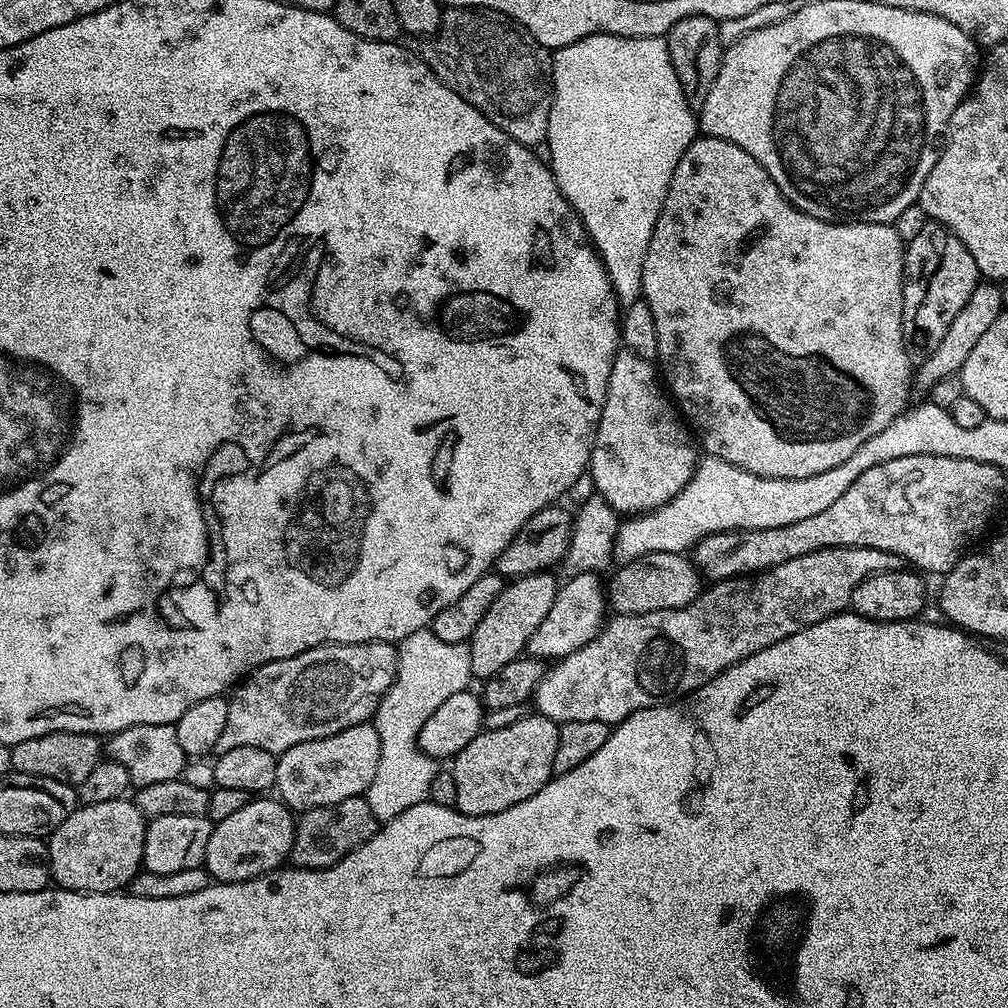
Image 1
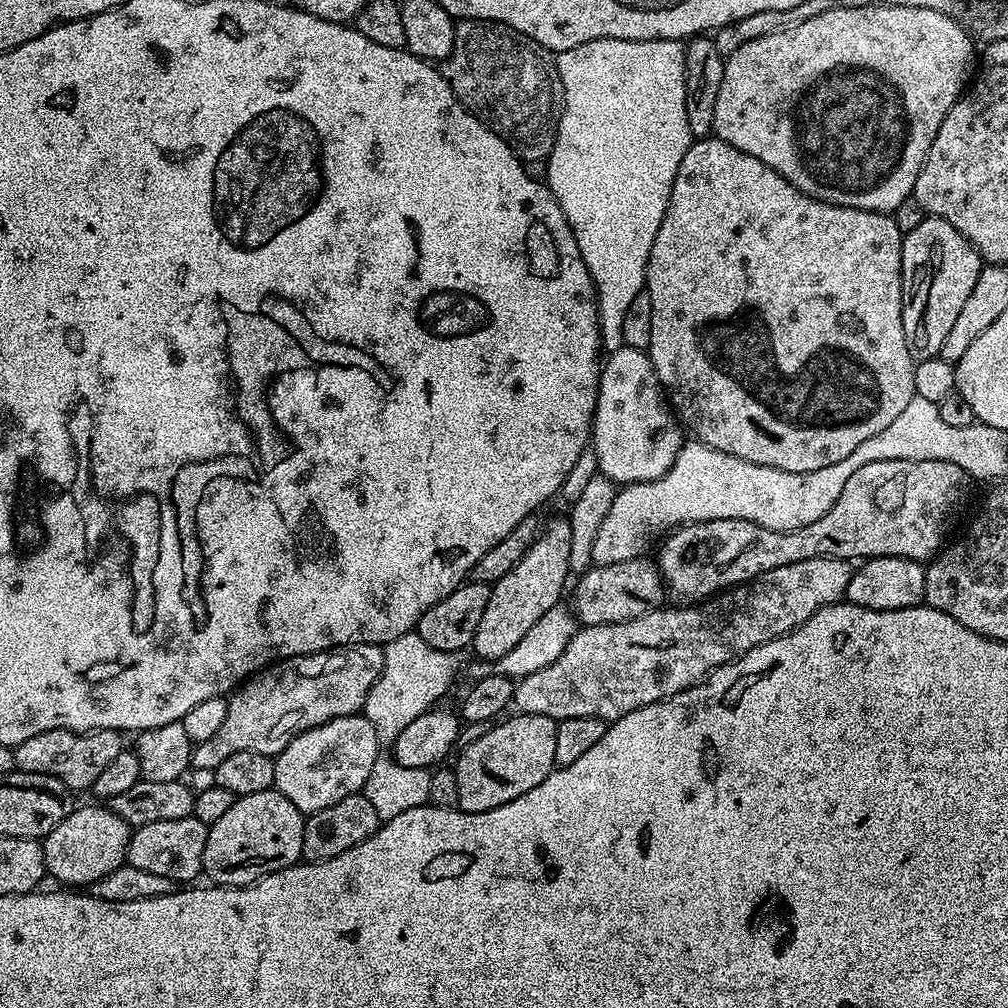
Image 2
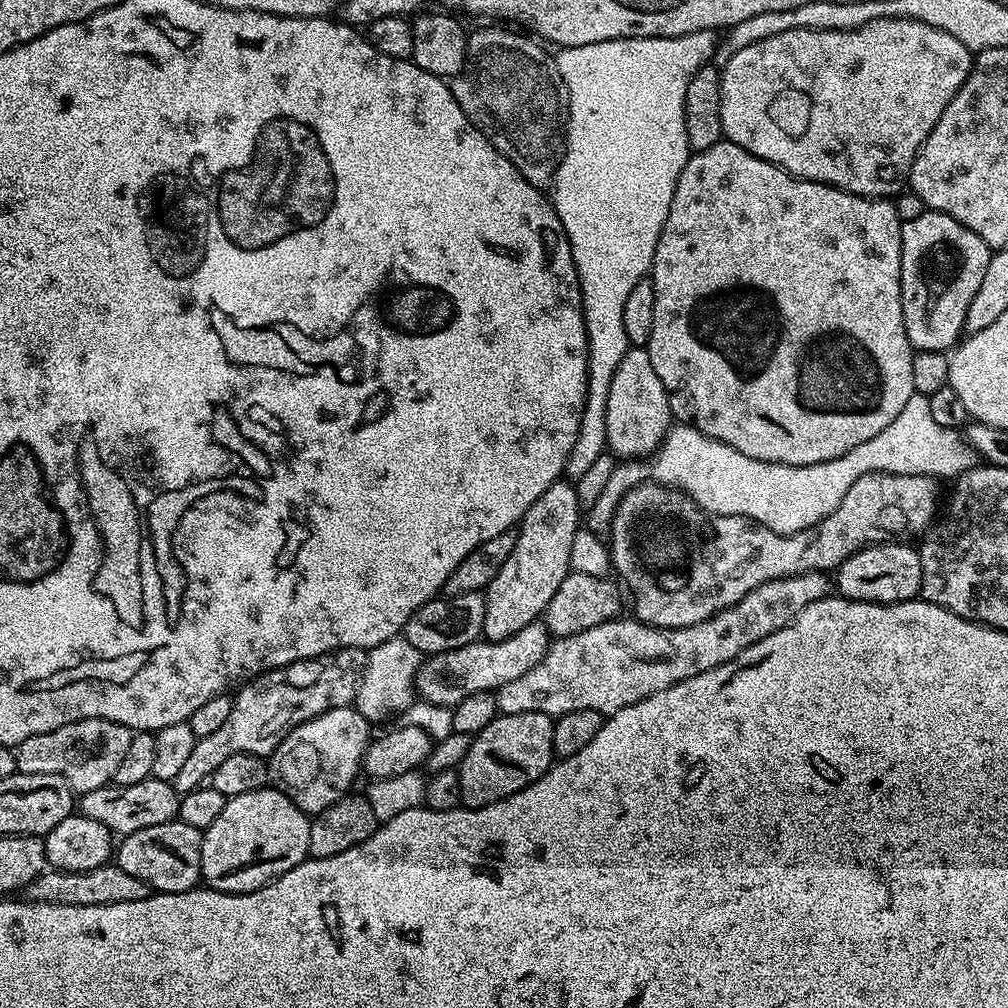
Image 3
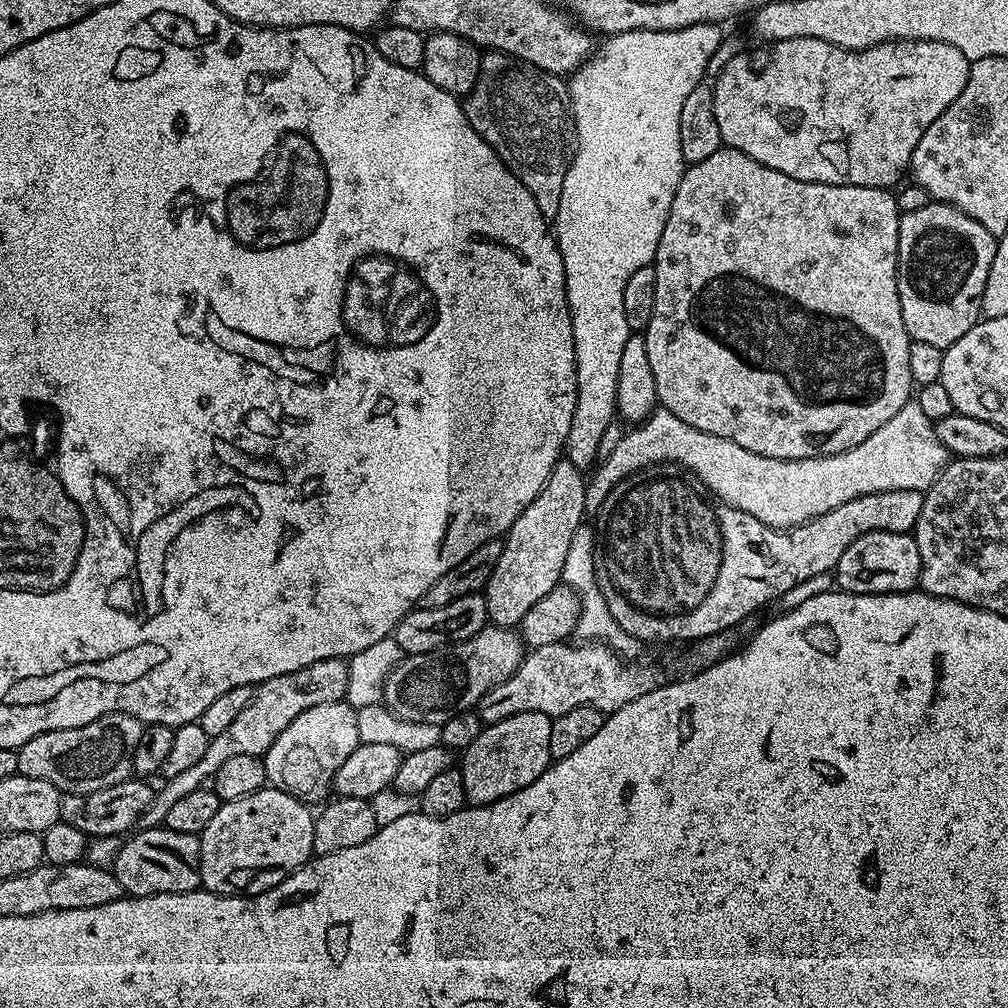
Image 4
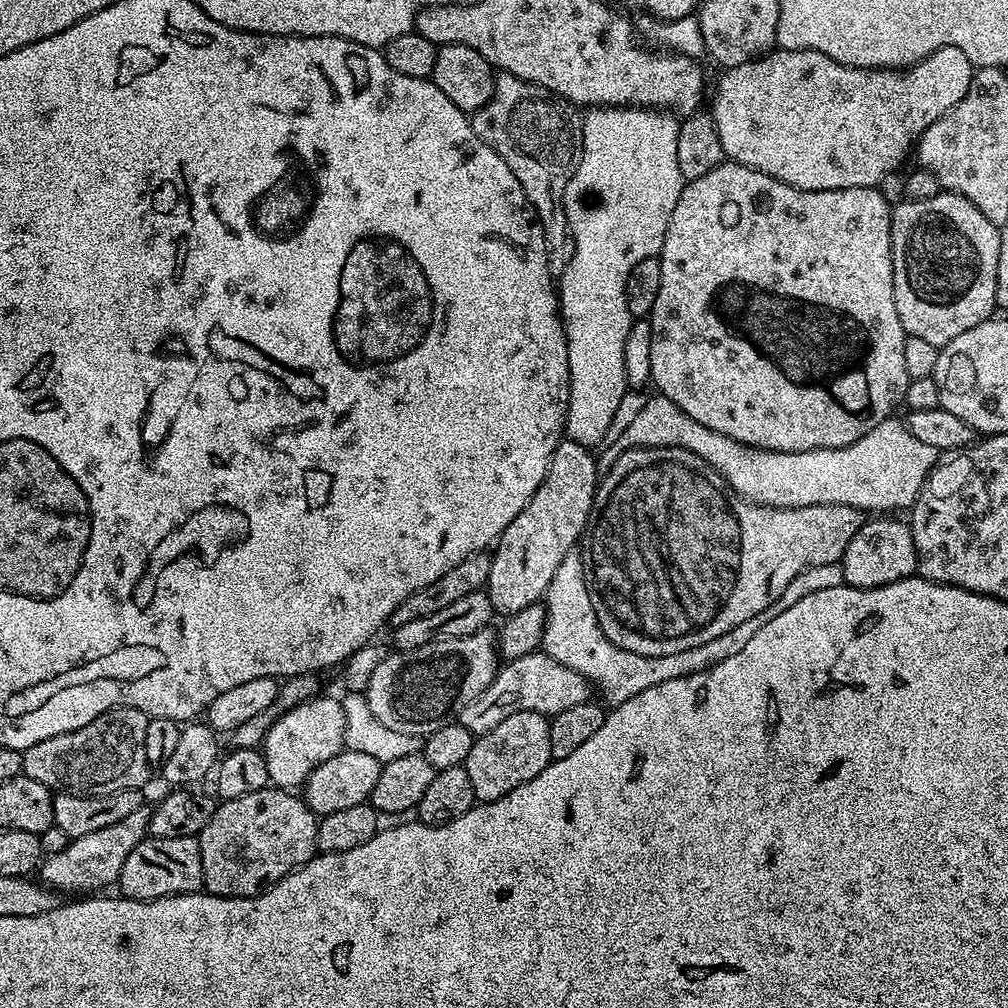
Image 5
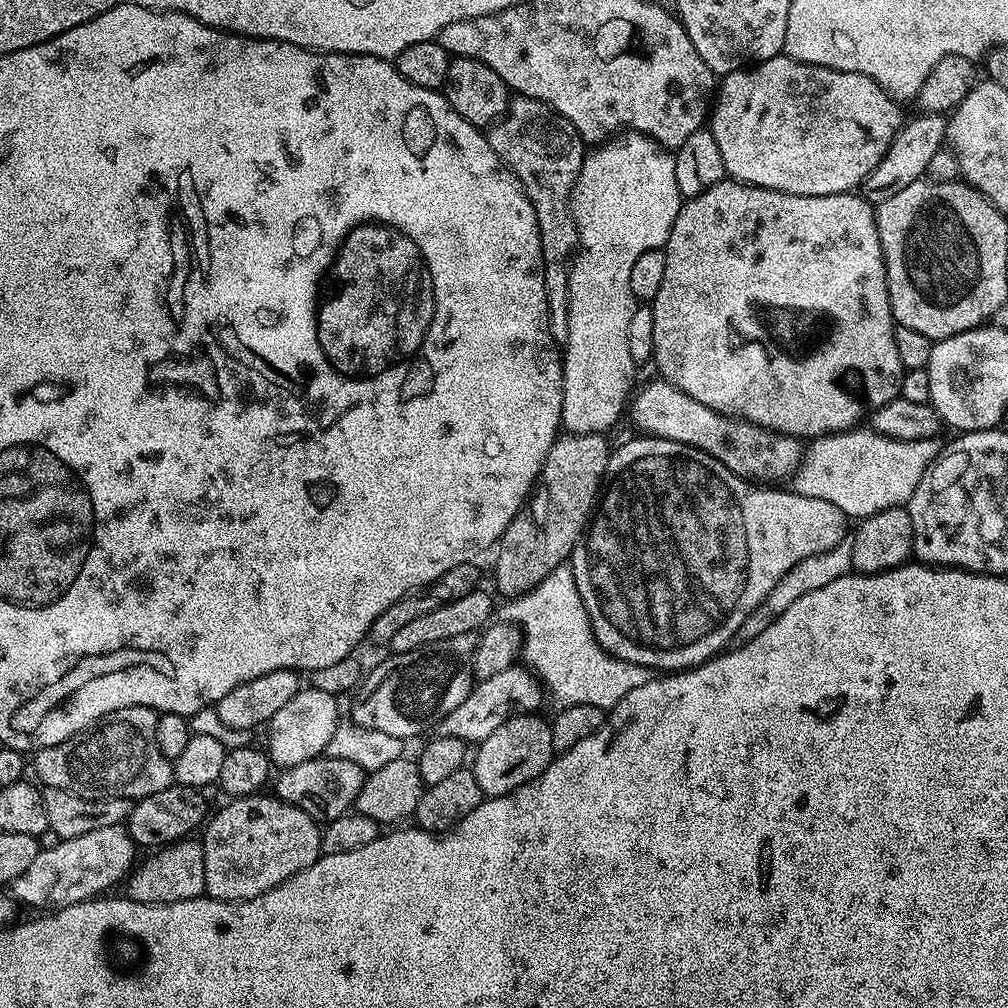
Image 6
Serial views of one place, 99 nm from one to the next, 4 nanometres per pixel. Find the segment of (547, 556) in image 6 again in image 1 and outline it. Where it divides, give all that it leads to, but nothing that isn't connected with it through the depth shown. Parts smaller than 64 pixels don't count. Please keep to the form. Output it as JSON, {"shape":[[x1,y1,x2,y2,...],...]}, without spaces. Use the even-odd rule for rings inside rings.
{"shape":[[551,571,531,572,528,576,518,576,505,583,502,594,490,602,490,610,486,610,482,622,478,622,478,630,474,630,470,646,470,666,473,677,477,681,489,680,502,666,514,662,525,655,530,638,538,626,542,626,542,618,554,606,558,580,552,577]]}

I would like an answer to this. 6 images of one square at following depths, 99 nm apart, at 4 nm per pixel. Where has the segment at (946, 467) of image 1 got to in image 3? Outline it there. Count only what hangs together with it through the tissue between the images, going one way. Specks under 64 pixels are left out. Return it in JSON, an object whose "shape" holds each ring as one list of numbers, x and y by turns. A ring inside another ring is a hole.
{"shape":[[866,474,846,490,846,498,838,502,834,514,826,514,826,518,812,528,800,528,794,534,784,536,744,516,713,516,695,507,683,492,663,484,645,482,624,495,612,519,612,567,615,575,620,575,630,588,635,619,655,628,694,626,734,606,764,582,807,572,828,574,846,562,850,554,871,544,882,544,893,538,919,537,928,531,938,512,936,484,933,477,918,474]]}

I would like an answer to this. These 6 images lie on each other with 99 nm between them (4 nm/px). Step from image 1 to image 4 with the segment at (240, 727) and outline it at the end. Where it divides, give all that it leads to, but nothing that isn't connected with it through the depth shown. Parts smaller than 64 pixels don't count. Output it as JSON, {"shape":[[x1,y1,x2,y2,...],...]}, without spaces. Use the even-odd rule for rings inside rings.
{"shape":[[326,658,322,662,314,662,302,670,294,670,290,674,278,674,278,678,270,678,264,681,253,691,252,701,222,730,222,734,211,737,206,746,206,754,202,754,190,770,183,774,174,774,163,781,164,789,157,791,152,797,150,806,146,808,139,822,140,828,158,828,163,825,170,806,178,802,178,798,198,790,202,778,208,774,216,774,230,758,237,754,250,754,251,756,263,757,270,750,274,738,302,714,302,710,310,710,310,706,322,706,322,702,338,702,344,700,348,694,348,660,344,658]]}

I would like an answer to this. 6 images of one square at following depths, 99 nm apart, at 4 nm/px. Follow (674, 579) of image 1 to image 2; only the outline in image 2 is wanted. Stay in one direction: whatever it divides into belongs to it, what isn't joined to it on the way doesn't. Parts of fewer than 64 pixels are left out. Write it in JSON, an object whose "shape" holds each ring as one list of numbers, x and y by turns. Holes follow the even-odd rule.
{"shape":[[645,558,618,562,601,568,592,566,579,577,572,596,571,611,584,626,606,626,630,622,654,612,666,600,666,583,659,567]]}

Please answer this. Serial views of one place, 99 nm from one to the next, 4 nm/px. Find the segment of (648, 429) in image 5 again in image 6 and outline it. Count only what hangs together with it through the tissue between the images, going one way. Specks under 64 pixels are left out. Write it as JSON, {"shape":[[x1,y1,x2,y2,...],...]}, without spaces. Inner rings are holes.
{"shape":[[864,426,846,432,832,432,829,436,815,437,807,445,804,461,795,476,791,477,790,488,806,498,822,498,822,502,834,502,834,506,838,506,838,510,845,512,849,518,873,516,882,510,907,505,918,482,922,482,922,474,926,474,926,470,940,455,941,447,939,439,895,440,879,436]]}

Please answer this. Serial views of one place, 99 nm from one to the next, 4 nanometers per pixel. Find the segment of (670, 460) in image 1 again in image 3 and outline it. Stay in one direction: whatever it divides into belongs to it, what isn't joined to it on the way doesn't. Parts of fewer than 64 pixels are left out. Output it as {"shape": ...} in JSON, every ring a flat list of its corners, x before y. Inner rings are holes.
{"shape":[[629,347,622,362,618,362,618,370,614,370,610,398,606,398,607,451,616,458,651,457,673,424,668,391,662,386,662,378,654,374,654,366,650,366,647,347]]}

